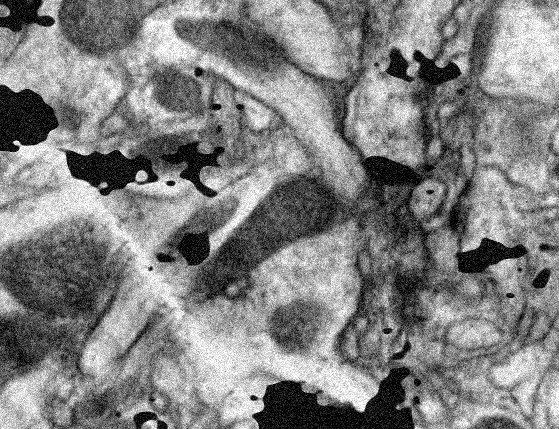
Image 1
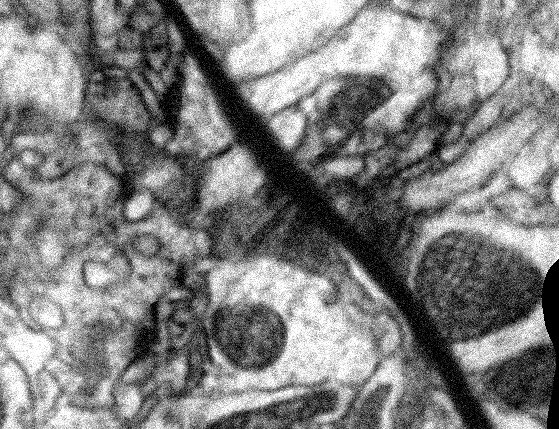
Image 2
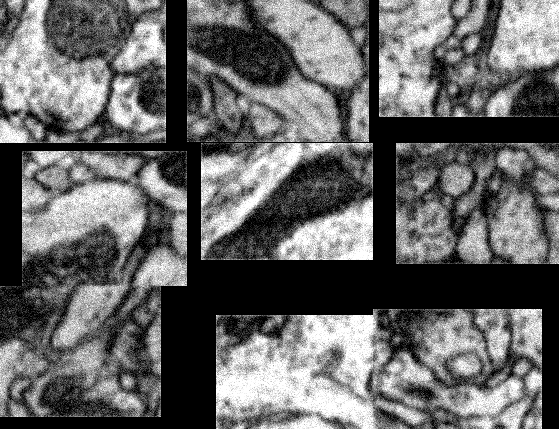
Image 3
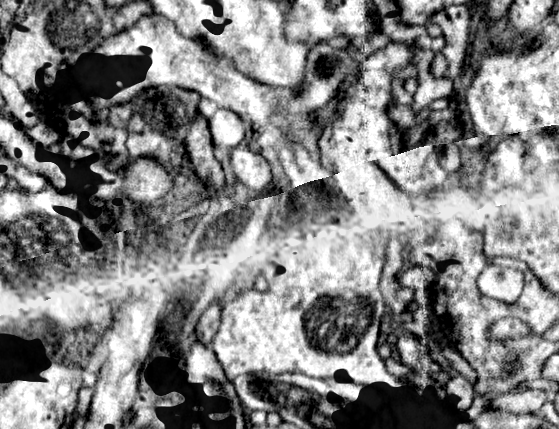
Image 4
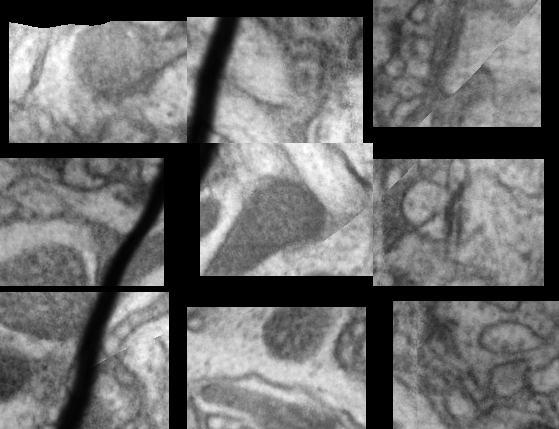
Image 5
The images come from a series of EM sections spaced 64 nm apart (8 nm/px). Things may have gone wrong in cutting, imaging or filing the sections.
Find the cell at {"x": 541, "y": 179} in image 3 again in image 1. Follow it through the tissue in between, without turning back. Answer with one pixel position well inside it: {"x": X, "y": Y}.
{"x": 526, "y": 200}

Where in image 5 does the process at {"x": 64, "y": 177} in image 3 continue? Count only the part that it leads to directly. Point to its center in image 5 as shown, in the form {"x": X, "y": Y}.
{"x": 1, "y": 207}

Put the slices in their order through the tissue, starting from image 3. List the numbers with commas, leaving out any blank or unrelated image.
3, 1, 5, 4, 2

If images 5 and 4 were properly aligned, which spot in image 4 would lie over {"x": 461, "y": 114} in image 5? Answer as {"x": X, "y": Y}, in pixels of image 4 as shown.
{"x": 488, "y": 148}

